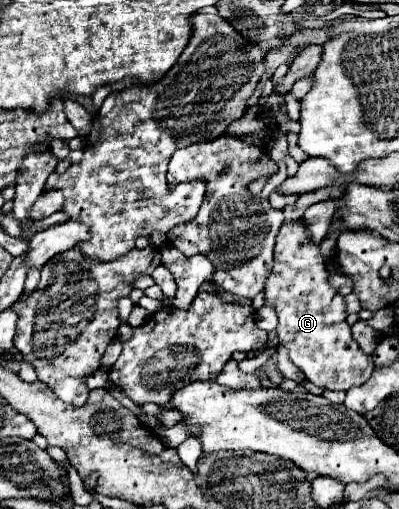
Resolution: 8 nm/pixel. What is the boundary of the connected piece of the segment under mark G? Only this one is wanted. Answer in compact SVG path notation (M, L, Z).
M284 223L276 235L274 267L266 281L266 301L274 305L278 315L278 343L288 351L290 361L320 389L346 391L360 385L374 373L372 355L360 351L346 323L344 299L328 285L328 271L320 257L318 245L312 245L304 225Z

